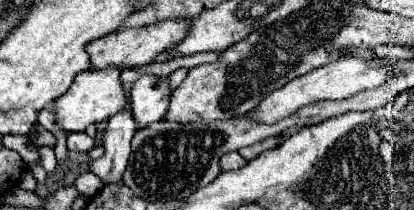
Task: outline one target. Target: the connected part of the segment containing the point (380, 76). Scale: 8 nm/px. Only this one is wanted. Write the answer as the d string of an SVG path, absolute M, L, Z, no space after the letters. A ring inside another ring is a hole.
M346 55L346 57L338 59L338 63L330 63L330 65L326 65L326 67L314 69L314 71L310 71L310 73L298 77L298 79L292 79L292 81L286 83L284 87L280 87L280 89L272 91L270 95L266 95L266 99L262 99L262 103L258 105L258 109L252 111L252 115L254 115L258 121L262 121L262 123L274 123L274 121L278 121L278 119L284 119L286 115L292 115L298 107L304 107L304 105L310 105L310 103L316 103L316 101L322 101L322 99L346 99L346 97L356 95L358 91L376 89L376 87L380 87L380 85L388 79L390 69L386 69L386 67L372 67L372 61L374 61L374 59L376 59L376 57L372 57L372 59L362 59L362 57Z

